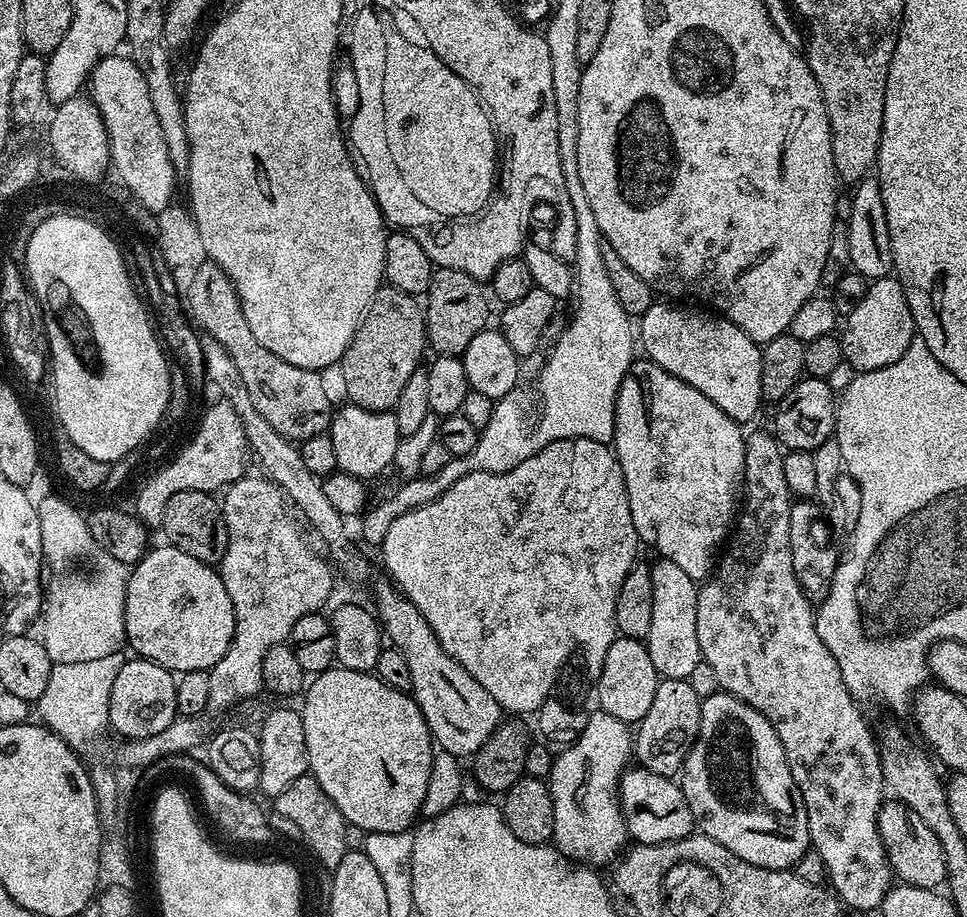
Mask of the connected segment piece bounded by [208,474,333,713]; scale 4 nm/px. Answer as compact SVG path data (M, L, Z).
M245 474L242 479L229 484L222 496L228 545L226 554L218 565L218 571L226 586L226 594L230 594L230 602L234 606L236 625L234 638L226 654L222 654L222 658L218 658L218 662L208 672L210 678L208 707L213 713L224 712L227 708L242 703L243 700L252 700L256 695L261 695L264 687L262 658L266 658L266 650L285 643L292 635L294 622L298 622L298 618L311 612L320 612L332 592L333 569L329 561L323 555L320 557L308 545L307 538L300 533L300 528L296 525L297 517L290 511L290 504L284 491L263 475L252 475Z

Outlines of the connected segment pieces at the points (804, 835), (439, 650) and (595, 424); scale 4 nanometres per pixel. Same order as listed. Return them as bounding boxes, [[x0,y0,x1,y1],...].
[[678,691,812,870],[374,583,502,758],[360,206,634,546]]

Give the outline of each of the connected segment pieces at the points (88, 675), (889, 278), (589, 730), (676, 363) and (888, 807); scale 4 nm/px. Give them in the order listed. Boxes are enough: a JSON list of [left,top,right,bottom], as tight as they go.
[[38,651,125,757],[839,274,916,373],[546,710,634,866],[638,302,764,425],[876,798,946,890]]

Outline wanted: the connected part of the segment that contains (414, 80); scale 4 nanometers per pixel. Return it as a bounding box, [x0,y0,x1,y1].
[386,38,498,212]

